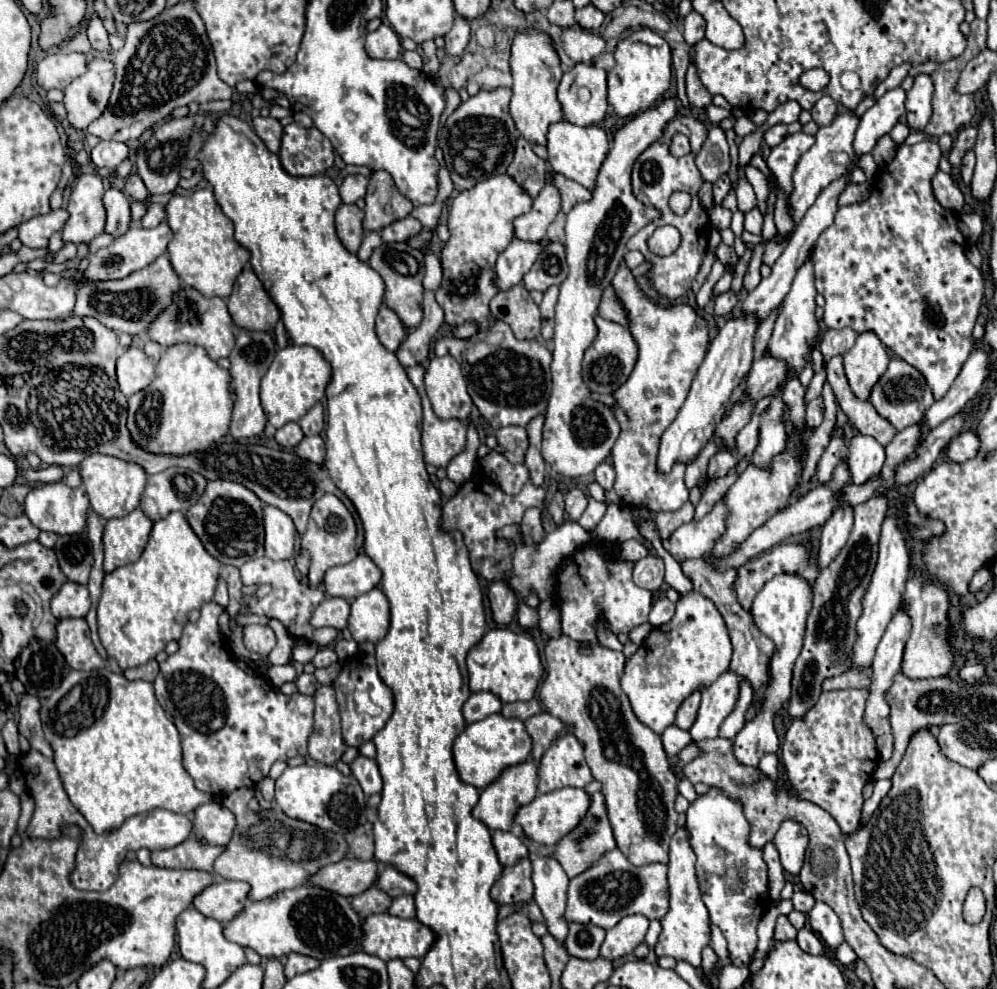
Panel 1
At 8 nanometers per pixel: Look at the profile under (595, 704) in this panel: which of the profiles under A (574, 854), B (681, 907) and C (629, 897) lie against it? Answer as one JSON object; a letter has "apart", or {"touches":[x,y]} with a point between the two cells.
{"A":{"touches":[608,819]},"B":{"touches":[670,841]},"C":{"touches":[637,864]}}

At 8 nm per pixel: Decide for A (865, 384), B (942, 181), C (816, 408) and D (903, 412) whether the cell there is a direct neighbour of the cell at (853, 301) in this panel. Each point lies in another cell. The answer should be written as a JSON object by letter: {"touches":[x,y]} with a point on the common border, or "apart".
{"A":{"touches":[878,338]},"B":{"touches":[936,197]},"C":"apart","D":{"touches":[919,371]}}

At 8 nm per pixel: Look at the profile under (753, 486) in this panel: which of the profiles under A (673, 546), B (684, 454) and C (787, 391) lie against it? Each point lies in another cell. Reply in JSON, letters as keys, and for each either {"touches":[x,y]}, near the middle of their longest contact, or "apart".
{"A":{"touches":[725,525]},"B":"apart","C":{"touches":[796,425]}}

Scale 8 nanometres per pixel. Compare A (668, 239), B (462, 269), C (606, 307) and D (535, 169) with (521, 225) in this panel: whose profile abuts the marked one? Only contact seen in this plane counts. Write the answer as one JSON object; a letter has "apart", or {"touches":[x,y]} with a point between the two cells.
{"A":"apart","B":{"touches":[521,216]},"C":"apart","D":{"touches":[541,188]}}

